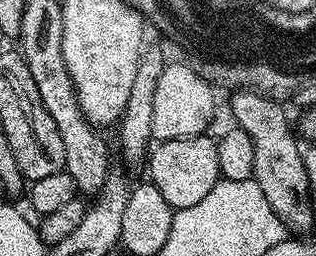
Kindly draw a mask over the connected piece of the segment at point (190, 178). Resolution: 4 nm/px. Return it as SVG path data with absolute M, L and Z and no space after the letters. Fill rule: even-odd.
M209 135L171 139L154 144L147 157L148 165L148 180L155 187L159 187L163 199L167 199L174 211L195 207L195 203L199 203L199 199L206 197L207 191L211 191L211 187L215 187L215 183L222 180L217 142L212 136L209 138Z

